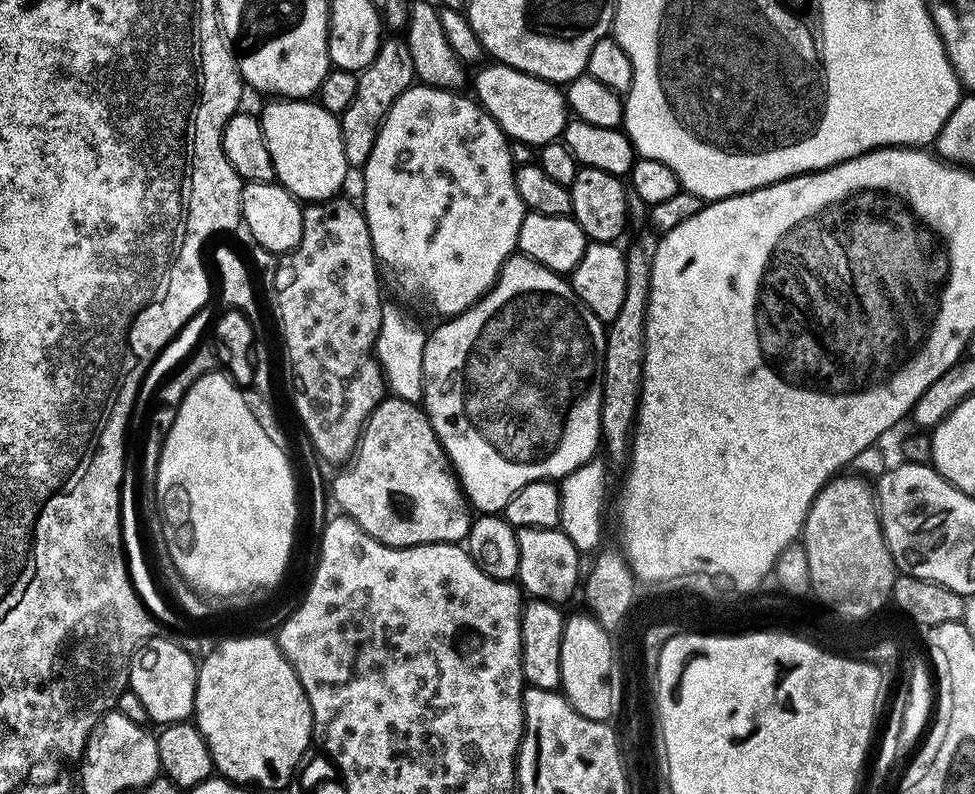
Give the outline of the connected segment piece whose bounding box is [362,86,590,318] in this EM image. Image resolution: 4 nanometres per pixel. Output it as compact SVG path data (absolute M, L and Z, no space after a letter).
M414 86L409 92L404 92L402 98L398 98L398 102L390 110L390 114L378 134L378 142L374 142L374 152L370 154L370 160L366 162L366 166L362 170L362 176L364 176L362 207L364 217L368 220L370 238L374 242L374 254L379 267L386 273L387 279L389 276L406 295L421 296L422 299L427 300L429 306L438 315L444 316L440 318L458 317L463 312L470 311L479 300L483 300L492 291L506 262L517 255L517 252L521 256L529 256L531 260L538 262L546 270L571 274L578 266L578 262L582 262L590 243L582 226L578 226L578 222L572 216L550 218L546 214L537 212L528 212L526 215L522 194L518 194L516 185L518 164L517 161L512 161L513 145L510 143L508 135L500 129L498 122L494 122L491 114L485 108L481 108L475 99L467 100L464 96L466 95L457 94L455 91L444 91L425 86Z

